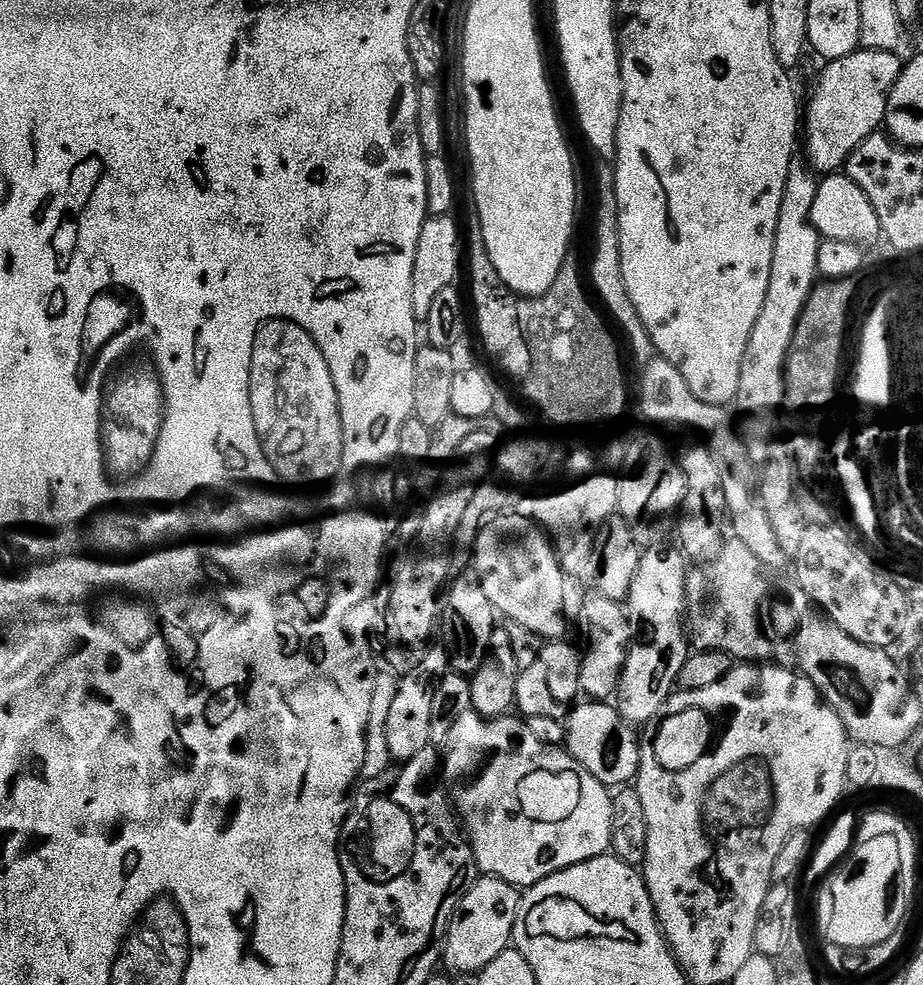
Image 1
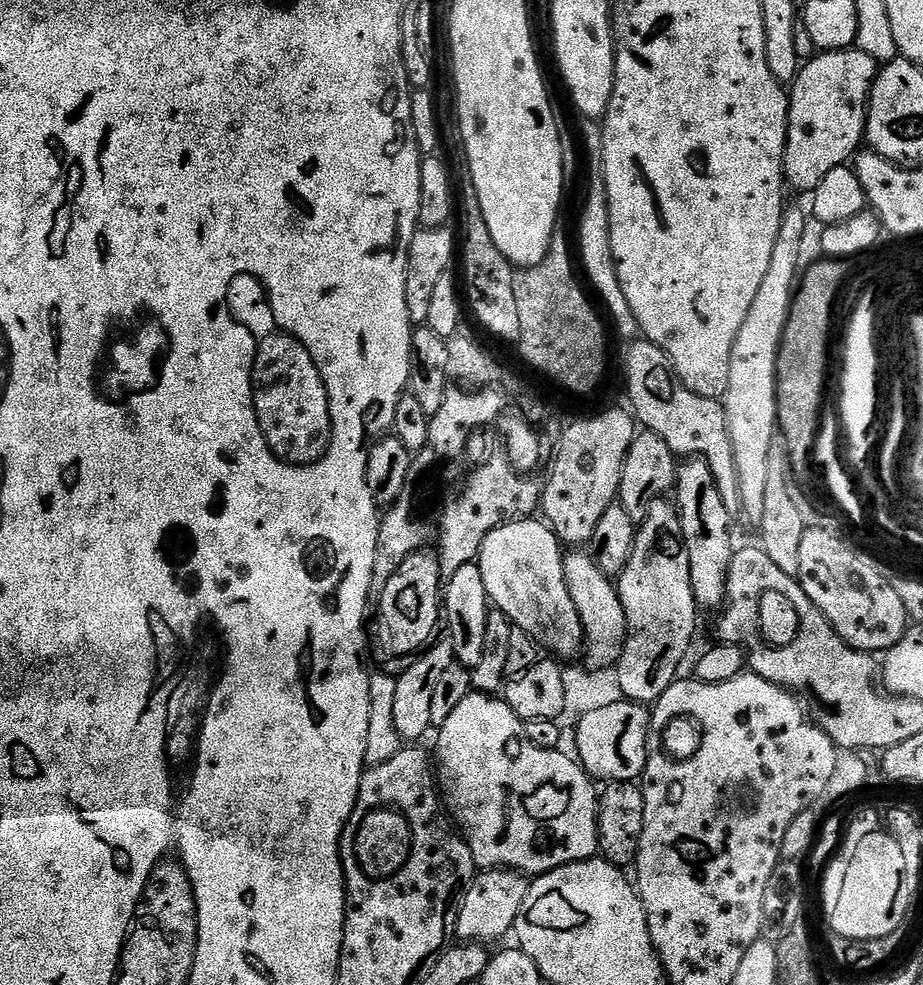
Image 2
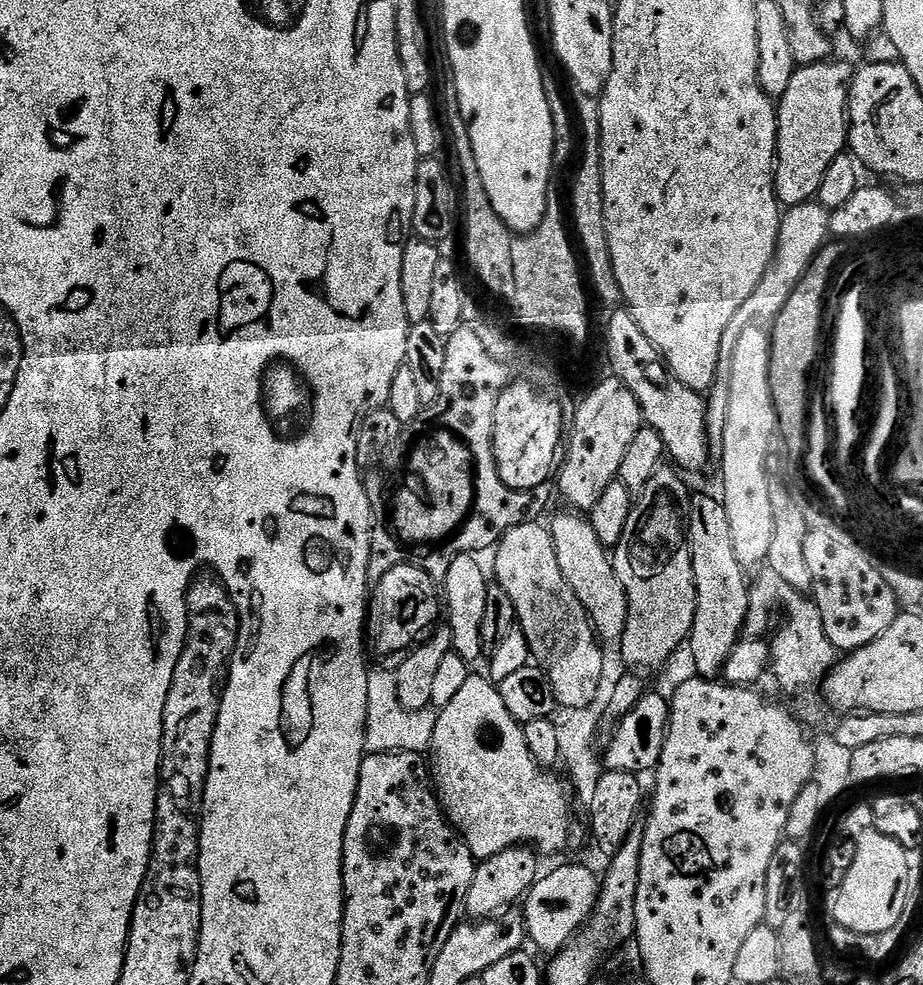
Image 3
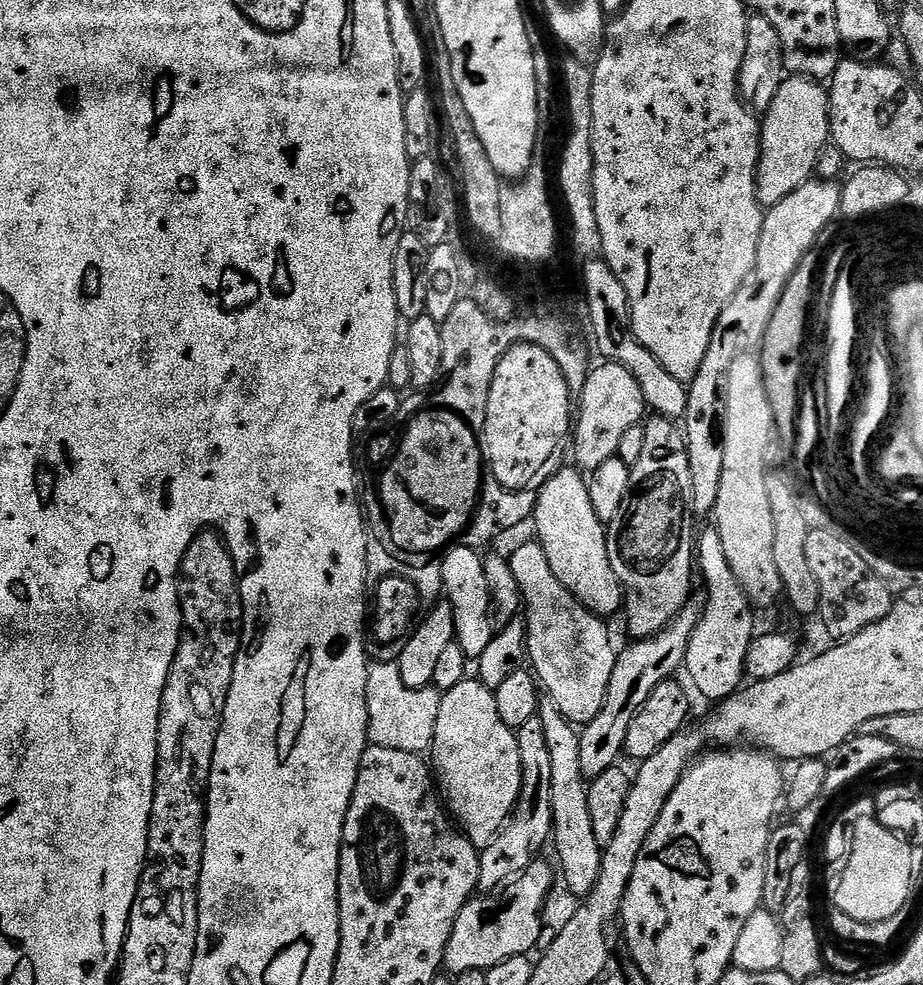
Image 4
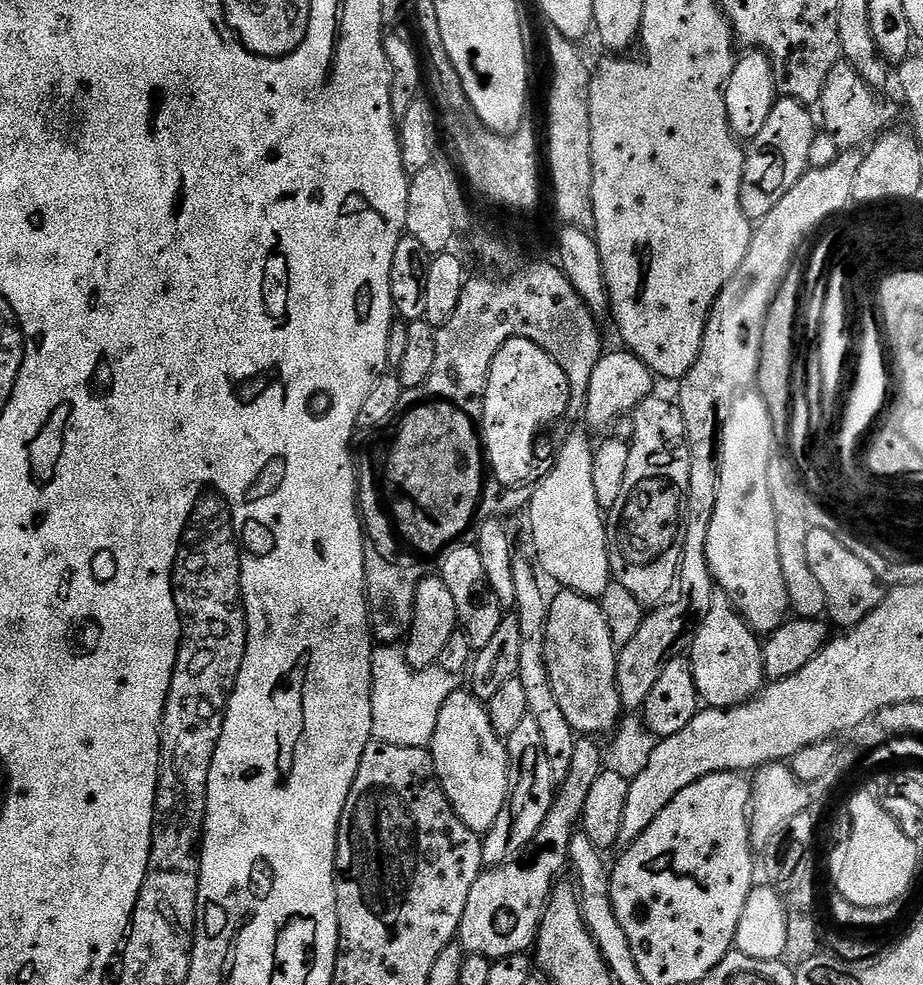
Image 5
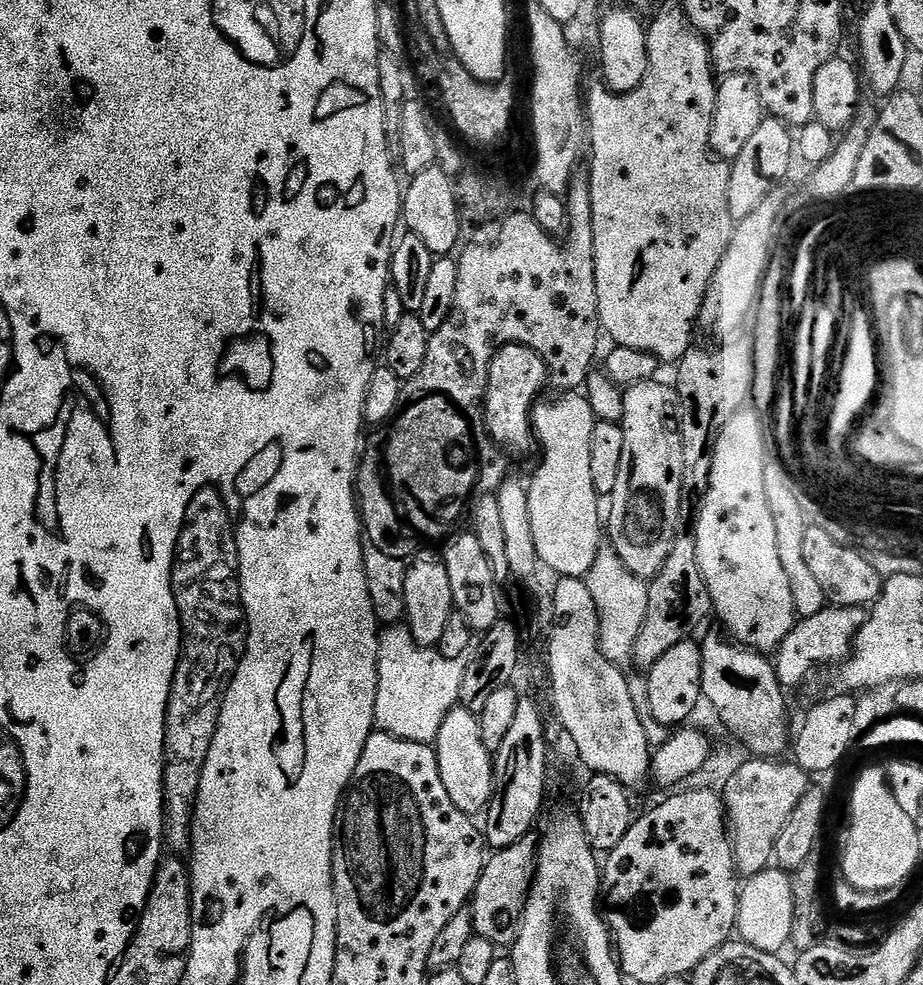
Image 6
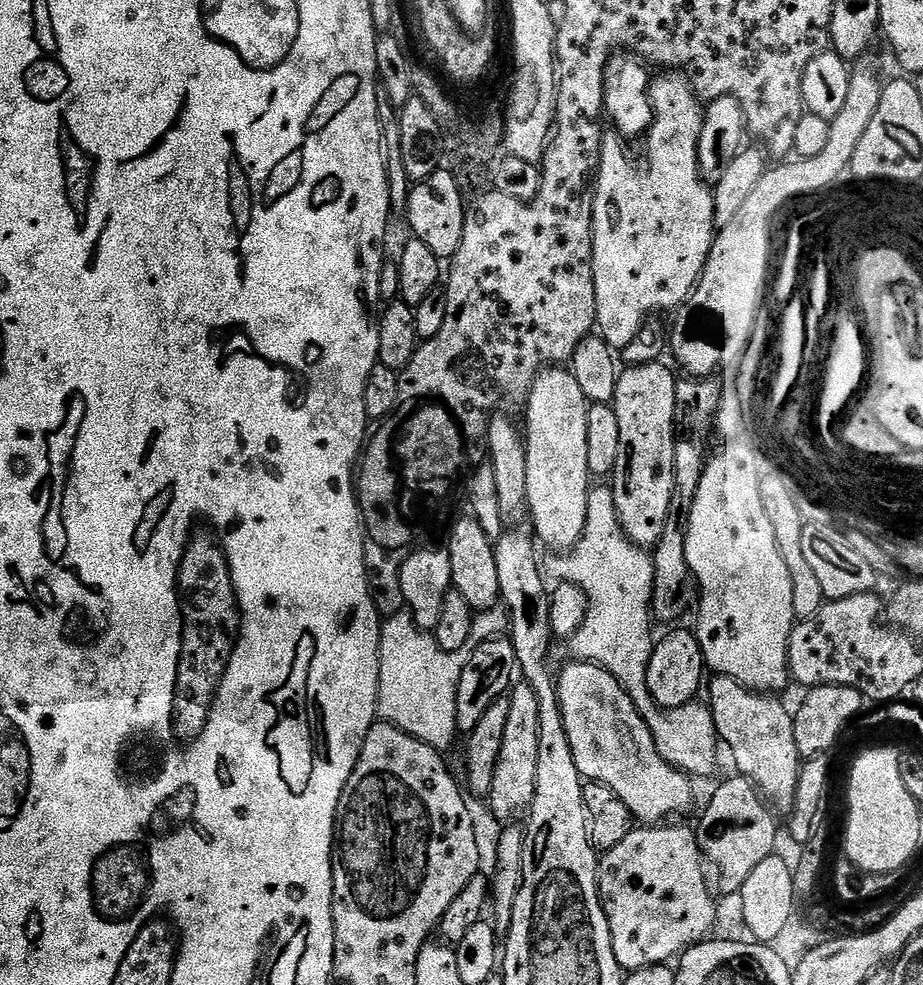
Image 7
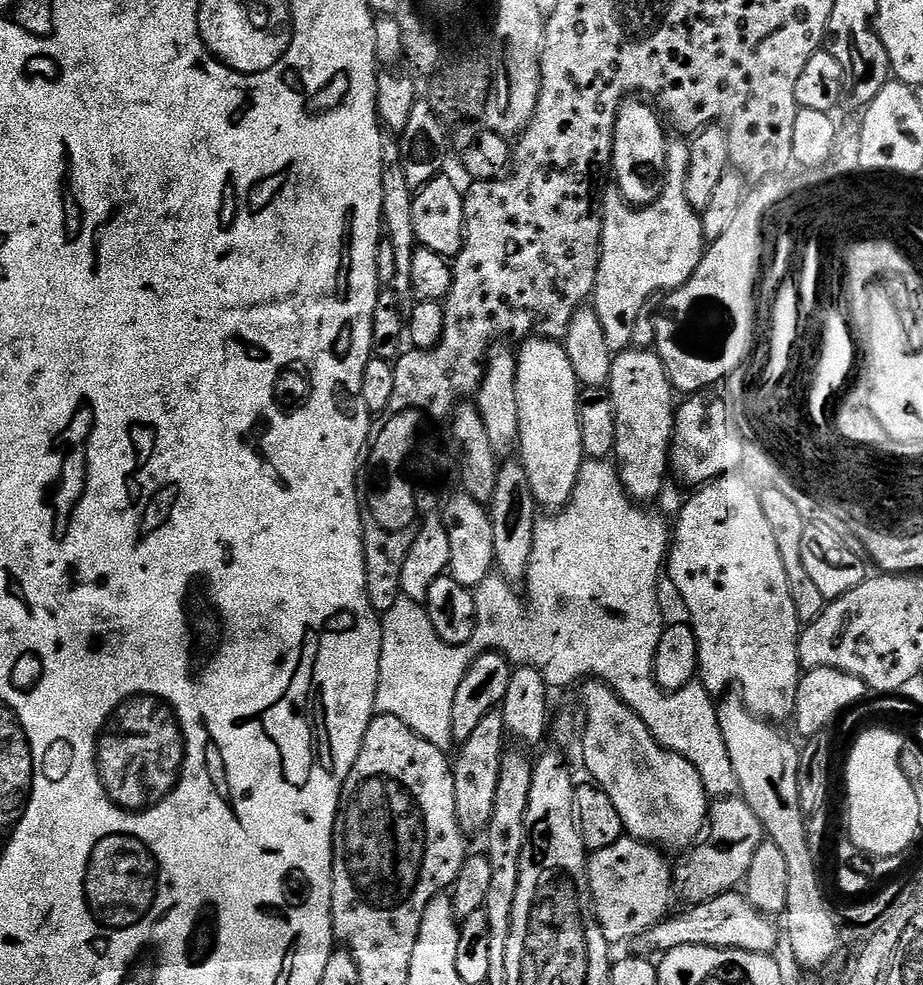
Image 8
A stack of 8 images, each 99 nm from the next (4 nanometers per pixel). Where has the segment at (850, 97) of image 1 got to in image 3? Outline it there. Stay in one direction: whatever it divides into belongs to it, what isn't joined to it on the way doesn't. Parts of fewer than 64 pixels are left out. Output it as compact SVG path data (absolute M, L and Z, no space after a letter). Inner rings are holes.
M832 63L805 64L797 67L796 73L790 78L790 86L786 86L786 94L782 94L778 98L776 109L776 121L778 122L778 134L776 135L776 199L780 201L781 205L791 206L809 203L819 193L822 178L826 178L826 170L830 170L830 162L834 162L834 158L842 155L848 143L848 88L852 84L854 68L853 65Z

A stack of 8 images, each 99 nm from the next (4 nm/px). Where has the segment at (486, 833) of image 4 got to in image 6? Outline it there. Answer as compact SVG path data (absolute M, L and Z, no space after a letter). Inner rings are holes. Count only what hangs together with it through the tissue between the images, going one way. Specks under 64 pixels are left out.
M463 706L451 708L442 722L434 741L438 770L442 774L442 786L450 794L450 802L458 810L469 814L483 813L492 802L494 791L494 756L482 742L482 730L477 713L469 712Z

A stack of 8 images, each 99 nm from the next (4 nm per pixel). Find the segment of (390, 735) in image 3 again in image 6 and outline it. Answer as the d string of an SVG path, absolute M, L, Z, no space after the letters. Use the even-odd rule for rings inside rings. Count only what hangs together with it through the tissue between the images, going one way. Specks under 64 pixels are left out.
M406 626L385 627L378 646L375 727L403 740L432 744L448 711L460 704L462 682L471 661L471 655L446 658L436 648L418 647Z

